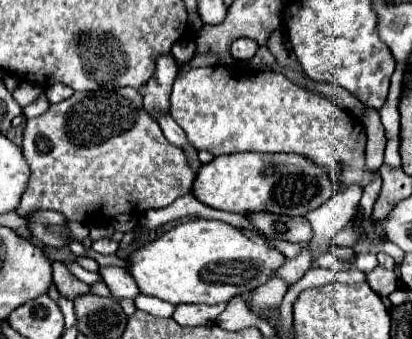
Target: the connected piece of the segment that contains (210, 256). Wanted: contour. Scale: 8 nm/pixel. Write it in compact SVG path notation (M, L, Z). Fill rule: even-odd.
M189 220L185 224L179 224L171 228L169 232L161 234L159 238L147 242L145 246L133 250L129 254L131 262L131 276L139 286L141 294L157 296L161 300L167 300L171 304L219 304L227 302L233 296L239 296L243 292L251 292L265 284L269 276L275 274L275 270L285 262L285 256L271 248L259 234L249 230L233 228L221 220Z

